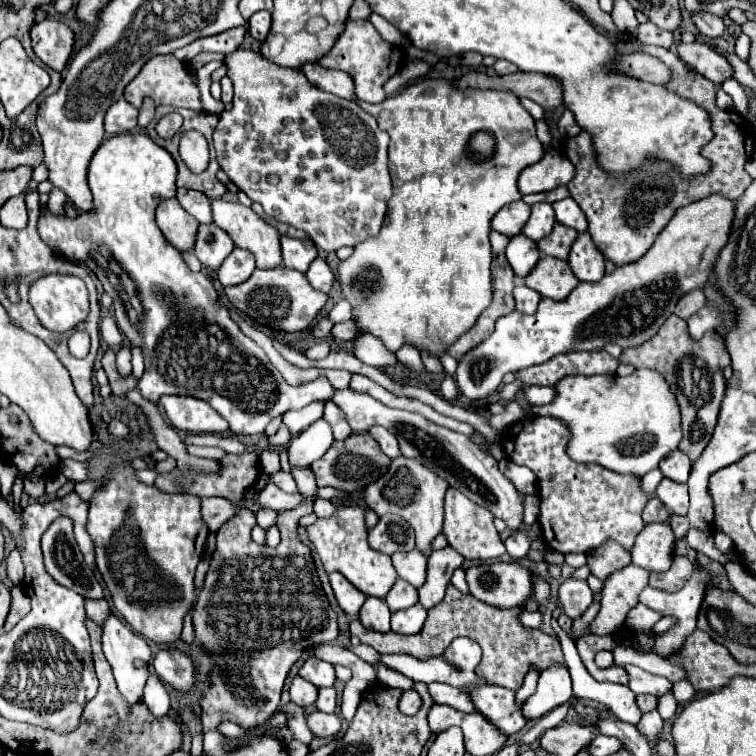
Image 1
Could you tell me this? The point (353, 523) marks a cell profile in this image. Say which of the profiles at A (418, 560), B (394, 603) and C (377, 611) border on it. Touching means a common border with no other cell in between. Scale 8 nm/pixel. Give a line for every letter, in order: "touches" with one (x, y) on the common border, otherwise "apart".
A: touches (394, 567)
B: touches (390, 588)
C: touches (375, 596)

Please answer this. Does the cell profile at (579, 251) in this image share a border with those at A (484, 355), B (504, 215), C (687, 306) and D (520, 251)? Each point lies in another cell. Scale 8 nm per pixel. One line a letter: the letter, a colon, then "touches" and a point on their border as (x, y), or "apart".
A: touches (595, 281)
B: apart
C: apart
D: apart

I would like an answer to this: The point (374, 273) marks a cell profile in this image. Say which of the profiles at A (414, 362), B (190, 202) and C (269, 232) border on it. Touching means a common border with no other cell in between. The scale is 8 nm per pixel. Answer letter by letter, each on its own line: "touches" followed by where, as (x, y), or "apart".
A: touches (410, 345)
B: apart
C: apart

